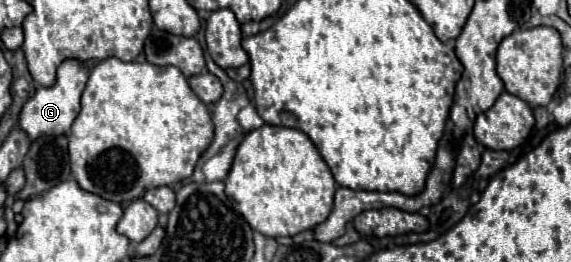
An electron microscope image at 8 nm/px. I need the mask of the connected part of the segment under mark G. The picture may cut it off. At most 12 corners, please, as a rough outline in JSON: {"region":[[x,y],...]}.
{"region":[[66,60],[38,88],[18,126],[36,140],[62,136],[80,112],[90,70]]}

